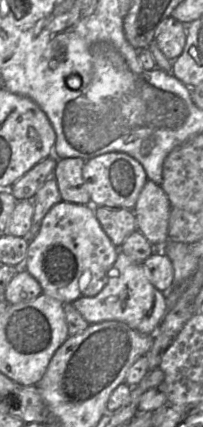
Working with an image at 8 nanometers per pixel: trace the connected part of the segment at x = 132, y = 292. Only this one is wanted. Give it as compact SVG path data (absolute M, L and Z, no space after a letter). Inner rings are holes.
M121 251L109 270L109 278L103 289L94 297L76 299L72 305L89 325L104 321L118 321L147 335L154 335L167 313L165 293L157 290L147 279L142 264Z

